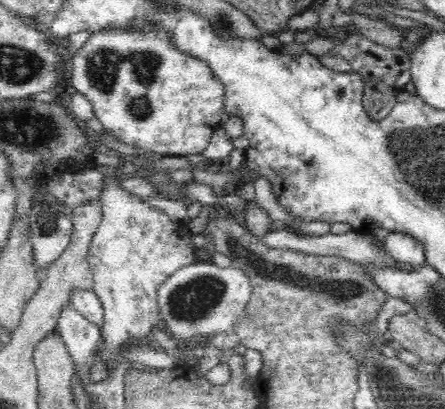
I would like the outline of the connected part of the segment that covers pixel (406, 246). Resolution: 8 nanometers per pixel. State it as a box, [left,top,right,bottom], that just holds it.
[384,233,426,267]

